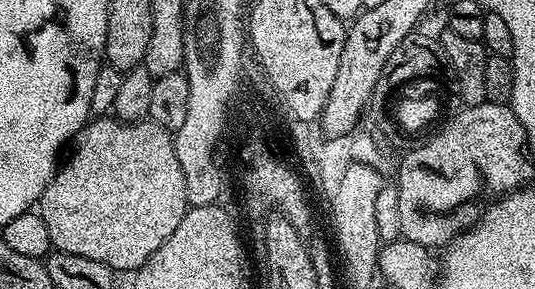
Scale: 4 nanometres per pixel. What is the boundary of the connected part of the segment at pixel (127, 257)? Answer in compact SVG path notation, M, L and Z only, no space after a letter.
M100 115L76 134L71 149L72 154L63 158L38 202L53 250L94 259L94 263L102 263L113 271L139 269L174 235L174 227L182 223L190 208L173 134L150 119L122 121L115 115Z

